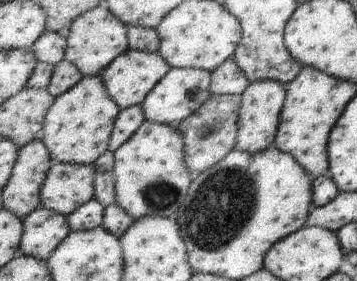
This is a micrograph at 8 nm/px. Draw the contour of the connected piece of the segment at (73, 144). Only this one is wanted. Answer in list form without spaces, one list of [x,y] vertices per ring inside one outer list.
[[[86,76],[66,94],[55,99],[45,118],[41,139],[58,163],[94,164],[109,150],[121,108],[107,91],[101,76]]]

